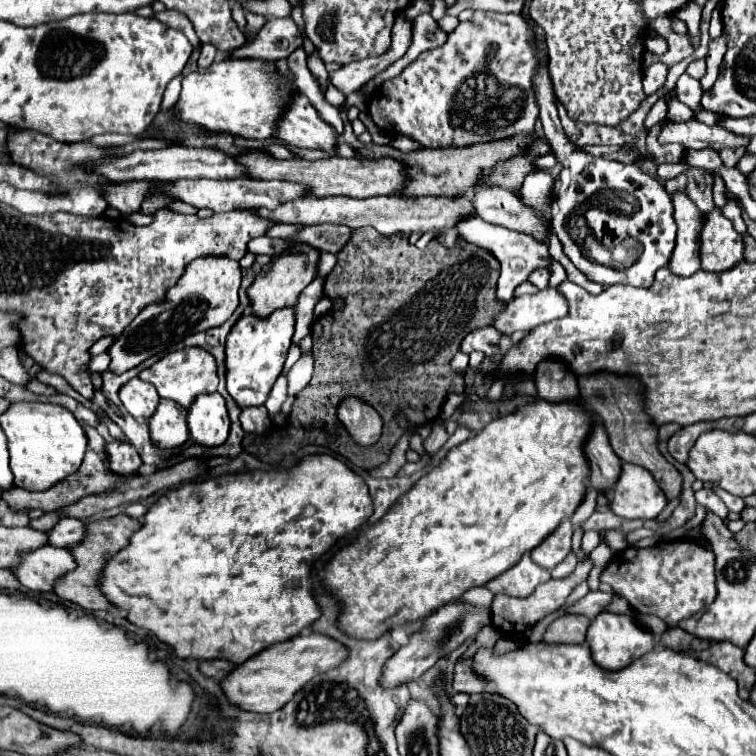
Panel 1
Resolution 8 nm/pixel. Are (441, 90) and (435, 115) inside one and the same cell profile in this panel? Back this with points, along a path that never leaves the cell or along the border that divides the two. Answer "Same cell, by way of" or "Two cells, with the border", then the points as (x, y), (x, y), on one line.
Same cell, by way of (440, 103)

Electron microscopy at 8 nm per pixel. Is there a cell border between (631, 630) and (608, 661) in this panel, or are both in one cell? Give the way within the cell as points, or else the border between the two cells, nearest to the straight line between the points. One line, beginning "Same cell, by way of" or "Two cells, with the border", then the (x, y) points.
Same cell, by way of (615, 644)

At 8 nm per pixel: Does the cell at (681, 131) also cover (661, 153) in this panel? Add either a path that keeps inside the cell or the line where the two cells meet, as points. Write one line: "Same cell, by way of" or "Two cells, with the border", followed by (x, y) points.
Two cells, with the border (664, 124), (659, 135), (659, 141), (662, 144), (681, 143), (681, 145), (685, 147), (685, 151)

